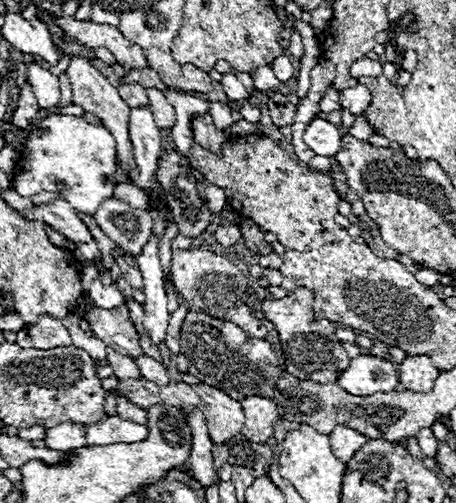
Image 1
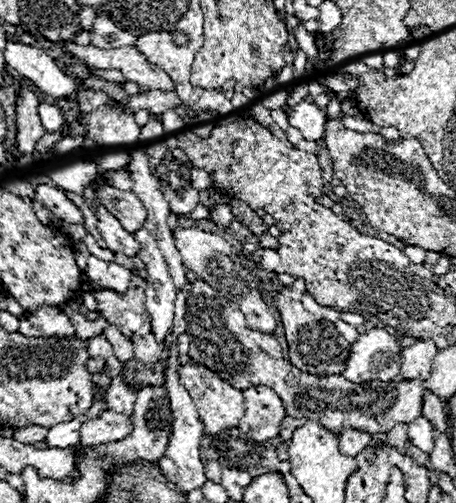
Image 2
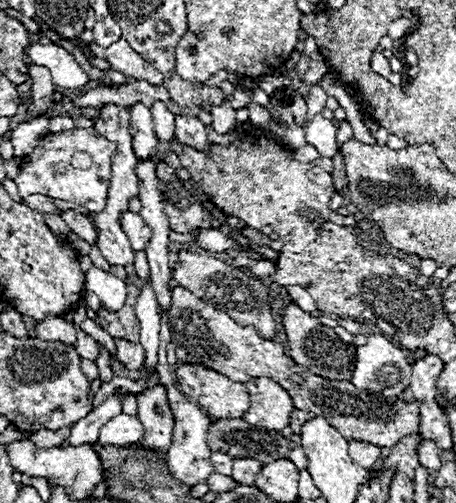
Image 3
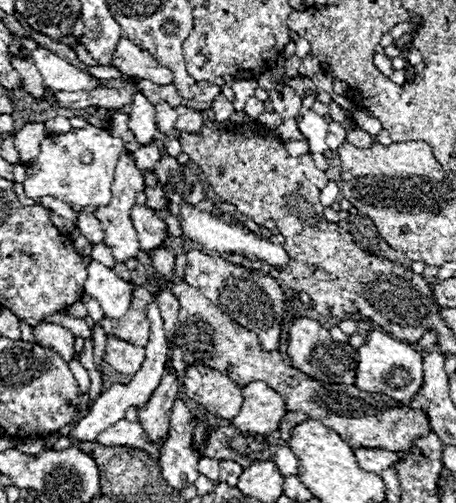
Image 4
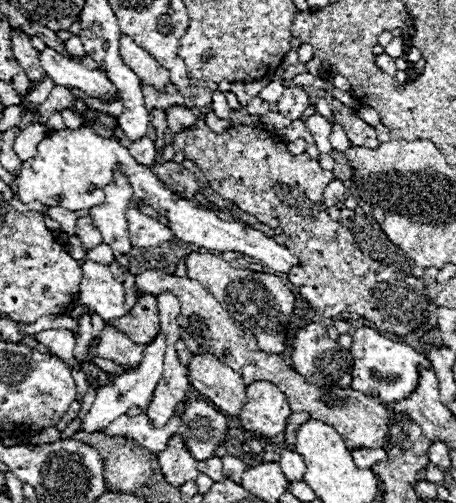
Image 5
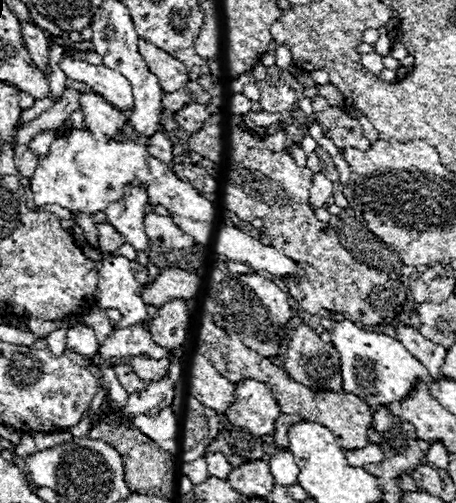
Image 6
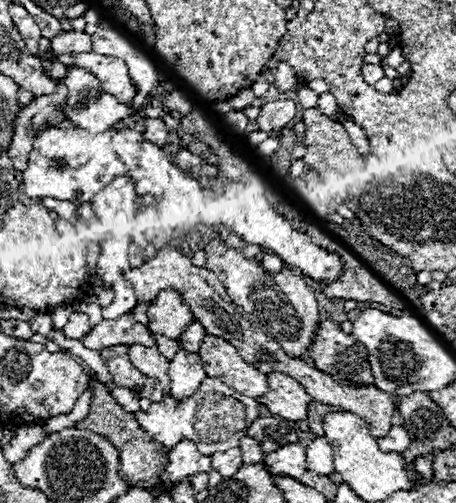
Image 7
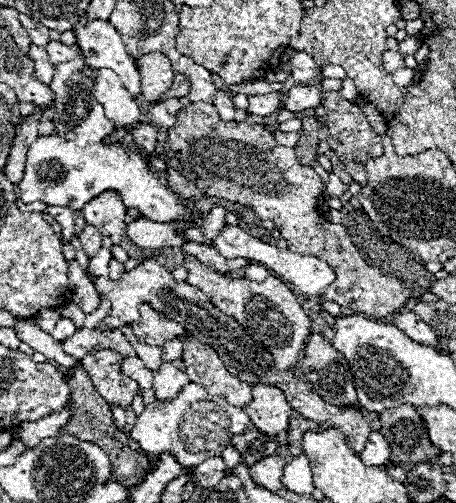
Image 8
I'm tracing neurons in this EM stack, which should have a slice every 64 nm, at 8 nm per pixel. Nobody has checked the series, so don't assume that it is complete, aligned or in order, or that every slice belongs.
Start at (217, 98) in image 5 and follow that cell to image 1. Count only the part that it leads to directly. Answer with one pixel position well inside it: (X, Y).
(220, 113)

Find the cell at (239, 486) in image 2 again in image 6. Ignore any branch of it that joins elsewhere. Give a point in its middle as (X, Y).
(219, 466)

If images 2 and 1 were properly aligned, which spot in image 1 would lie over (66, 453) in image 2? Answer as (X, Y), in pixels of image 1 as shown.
(74, 451)

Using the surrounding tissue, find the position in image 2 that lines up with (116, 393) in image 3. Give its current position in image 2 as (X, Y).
(113, 390)

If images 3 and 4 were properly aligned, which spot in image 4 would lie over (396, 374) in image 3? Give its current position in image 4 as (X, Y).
(404, 375)

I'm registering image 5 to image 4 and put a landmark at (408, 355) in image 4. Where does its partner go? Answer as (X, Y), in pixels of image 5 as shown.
(401, 357)

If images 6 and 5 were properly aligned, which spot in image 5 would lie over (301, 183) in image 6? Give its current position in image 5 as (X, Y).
(315, 184)

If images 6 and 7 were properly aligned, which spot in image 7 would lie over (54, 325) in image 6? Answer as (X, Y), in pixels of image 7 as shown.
(50, 316)

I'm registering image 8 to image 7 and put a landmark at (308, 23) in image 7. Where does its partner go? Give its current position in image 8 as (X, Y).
(324, 13)

